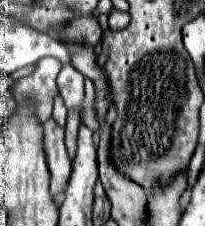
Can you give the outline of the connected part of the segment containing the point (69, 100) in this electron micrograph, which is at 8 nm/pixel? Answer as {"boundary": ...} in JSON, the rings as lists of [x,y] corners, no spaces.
{"boundary":[[[69,63],[63,65],[63,69],[57,77],[57,87],[59,87],[59,93],[61,93],[67,109],[81,111],[83,81],[85,81],[85,77],[77,69],[73,69],[73,65],[69,65]]]}

